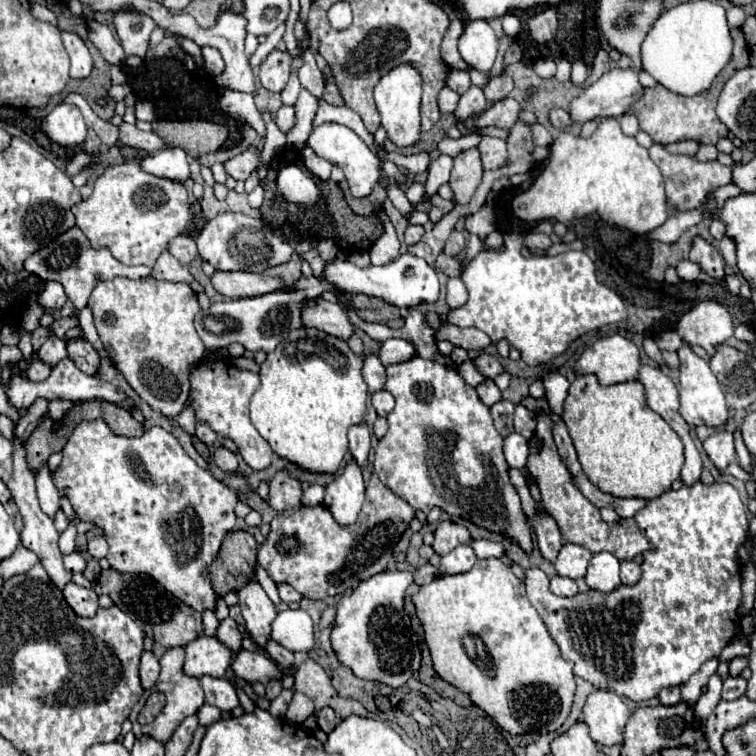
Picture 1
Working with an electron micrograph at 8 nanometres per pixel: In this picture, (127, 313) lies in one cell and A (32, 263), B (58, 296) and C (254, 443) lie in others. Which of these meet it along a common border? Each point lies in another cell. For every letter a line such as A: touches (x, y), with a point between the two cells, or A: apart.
A: touches (112, 278)
B: apart
C: touches (189, 380)

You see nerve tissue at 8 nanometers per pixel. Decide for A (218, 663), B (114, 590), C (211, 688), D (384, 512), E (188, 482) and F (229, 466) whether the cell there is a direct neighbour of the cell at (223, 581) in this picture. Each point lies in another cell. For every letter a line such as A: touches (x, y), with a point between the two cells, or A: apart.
A: apart
B: apart
C: apart
D: touches (256, 556)
E: touches (213, 561)
F: apart

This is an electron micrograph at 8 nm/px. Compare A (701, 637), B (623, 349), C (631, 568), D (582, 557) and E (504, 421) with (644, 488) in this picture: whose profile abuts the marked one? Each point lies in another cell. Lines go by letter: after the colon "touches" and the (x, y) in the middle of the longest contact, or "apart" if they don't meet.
A: touches (659, 495)
B: touches (605, 384)
C: apart
D: apart
E: apart

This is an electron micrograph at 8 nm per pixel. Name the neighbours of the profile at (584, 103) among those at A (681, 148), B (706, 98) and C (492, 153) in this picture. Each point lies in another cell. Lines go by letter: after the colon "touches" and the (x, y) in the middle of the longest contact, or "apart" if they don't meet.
A: apart
B: touches (636, 100)
C: apart

